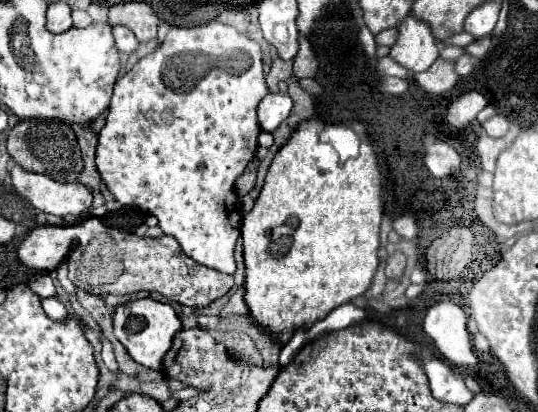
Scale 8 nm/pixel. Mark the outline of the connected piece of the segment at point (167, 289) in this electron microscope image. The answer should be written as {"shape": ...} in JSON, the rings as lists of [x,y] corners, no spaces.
{"shape":[[[125,233],[125,241],[121,241],[121,265],[125,265],[125,273],[119,273],[117,281],[109,281],[109,285],[85,285],[85,291],[93,295],[111,295],[111,293],[125,295],[137,291],[157,291],[181,305],[203,309],[215,299],[227,295],[229,289],[233,287],[233,275],[225,275],[195,263],[181,251],[179,243],[169,235],[149,239]]]}

